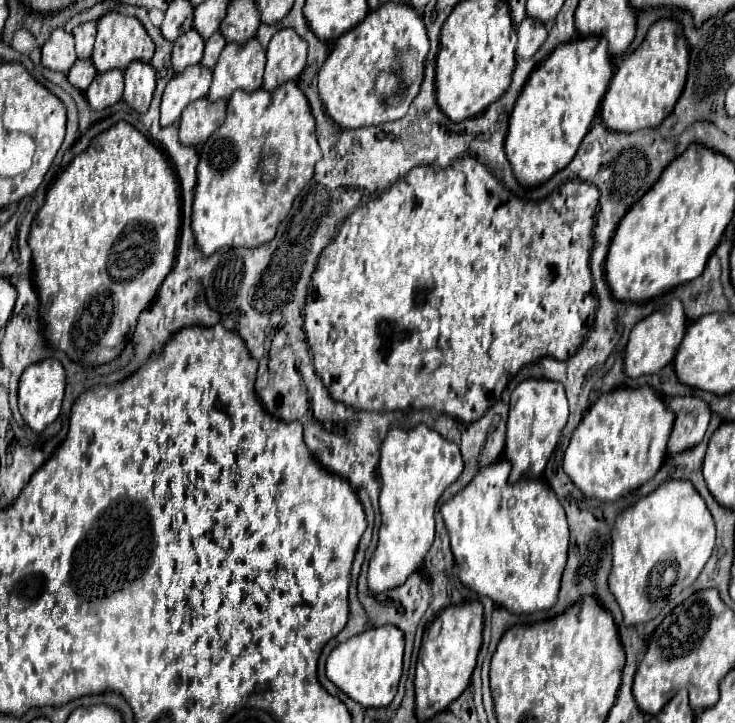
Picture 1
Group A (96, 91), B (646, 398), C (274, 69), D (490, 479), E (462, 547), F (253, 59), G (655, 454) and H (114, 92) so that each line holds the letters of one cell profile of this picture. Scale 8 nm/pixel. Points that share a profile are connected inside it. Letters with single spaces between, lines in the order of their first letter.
A H
B G
C
D E
F

